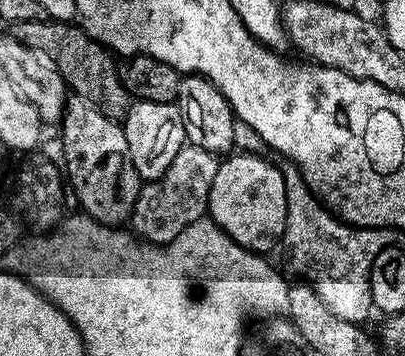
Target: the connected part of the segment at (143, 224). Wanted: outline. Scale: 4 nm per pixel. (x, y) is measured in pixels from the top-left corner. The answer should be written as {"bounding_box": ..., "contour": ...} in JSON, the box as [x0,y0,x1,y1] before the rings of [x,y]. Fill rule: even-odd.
{"bounding_box":[131,146,219,246],"contour":[[[185,146],[162,178],[147,181],[141,187],[136,204],[132,207],[131,231],[152,246],[163,246],[178,238],[186,226],[207,213],[210,186],[214,186],[214,174],[218,174],[219,165],[217,153]]]}

